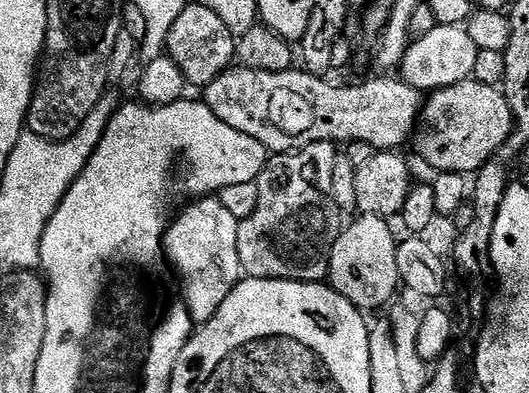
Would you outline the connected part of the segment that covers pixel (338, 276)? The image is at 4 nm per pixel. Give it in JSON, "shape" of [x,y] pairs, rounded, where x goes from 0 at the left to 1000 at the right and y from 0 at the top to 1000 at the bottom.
{"shape":[[[681,547],[675,555],[660,583],[656,575],[645,590],[618,646],[616,715],[675,786],[718,791],[743,763],[739,756],[749,746],[749,725],[752,735],[758,723],[749,679],[752,603],[741,595],[741,583],[733,575],[739,570],[728,555],[694,547]]]}

